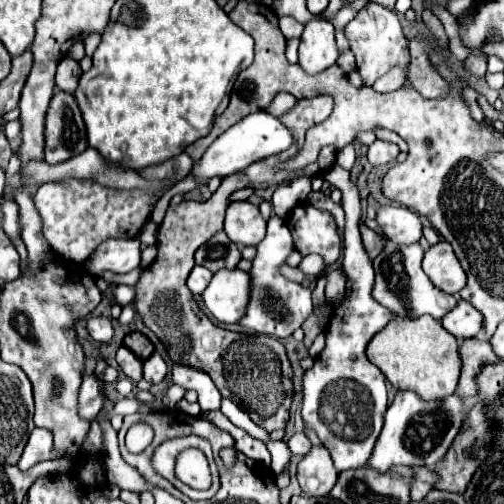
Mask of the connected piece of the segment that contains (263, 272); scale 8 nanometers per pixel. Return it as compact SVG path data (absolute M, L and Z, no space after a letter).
M275 213L267 221L267 235L265 239L255 247L257 257L253 259L253 267L249 271L251 275L251 293L249 293L249 305L245 317L239 321L241 327L247 327L259 335L271 335L285 339L289 337L295 329L303 325L303 321L313 313L313 303L311 303L311 289L301 283L287 281L279 267L285 265L287 257L295 251L293 247L293 237L287 225L283 223L281 217Z

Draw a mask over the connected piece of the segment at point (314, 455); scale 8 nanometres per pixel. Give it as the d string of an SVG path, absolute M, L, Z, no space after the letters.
M323 445L311 447L311 451L297 465L297 479L305 495L321 497L327 495L337 483L337 469L331 455Z

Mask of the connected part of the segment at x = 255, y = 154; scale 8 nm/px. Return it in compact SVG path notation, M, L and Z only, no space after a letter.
M257 111L247 117L243 117L239 123L235 123L231 129L227 129L223 135L215 139L215 143L205 151L201 161L193 165L193 175L199 181L211 179L211 177L227 177L231 173L237 173L241 169L247 169L247 165L261 161L265 157L277 155L287 151L293 145L293 133L287 129L279 119L271 117L267 111Z

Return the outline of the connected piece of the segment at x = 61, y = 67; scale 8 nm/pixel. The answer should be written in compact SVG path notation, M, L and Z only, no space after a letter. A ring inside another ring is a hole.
M63 57L63 61L59 61L57 65L57 77L55 77L55 83L61 91L65 93L75 93L77 89L77 83L79 83L79 77L81 77L81 67L75 59L71 57Z

